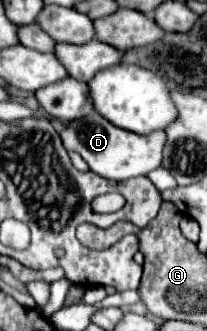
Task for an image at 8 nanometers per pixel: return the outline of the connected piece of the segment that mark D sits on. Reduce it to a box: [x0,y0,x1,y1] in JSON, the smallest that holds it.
[59,111,165,181]

